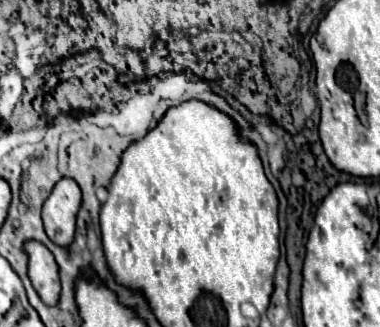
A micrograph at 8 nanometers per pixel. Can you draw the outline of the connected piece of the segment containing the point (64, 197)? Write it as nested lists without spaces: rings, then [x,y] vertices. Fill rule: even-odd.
[[[62,179],[52,189],[52,195],[46,199],[42,209],[42,221],[46,235],[56,245],[70,245],[76,231],[76,215],[80,209],[80,189],[72,179]]]

